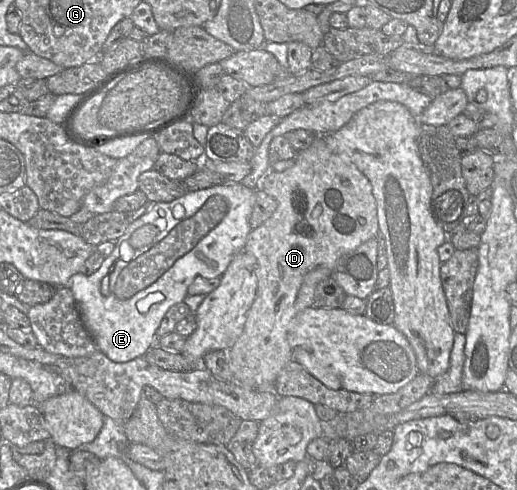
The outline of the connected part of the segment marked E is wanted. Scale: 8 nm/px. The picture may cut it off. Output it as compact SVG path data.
M226 182L209 188L184 192L171 202L156 202L144 215L133 221L116 241L113 252L91 275L74 274L70 288L81 320L99 351L111 361L122 363L144 356L156 342L157 329L166 312L184 301L188 287L197 276L221 277L233 258L244 251L252 230L250 216L255 203L255 189L239 182Z

